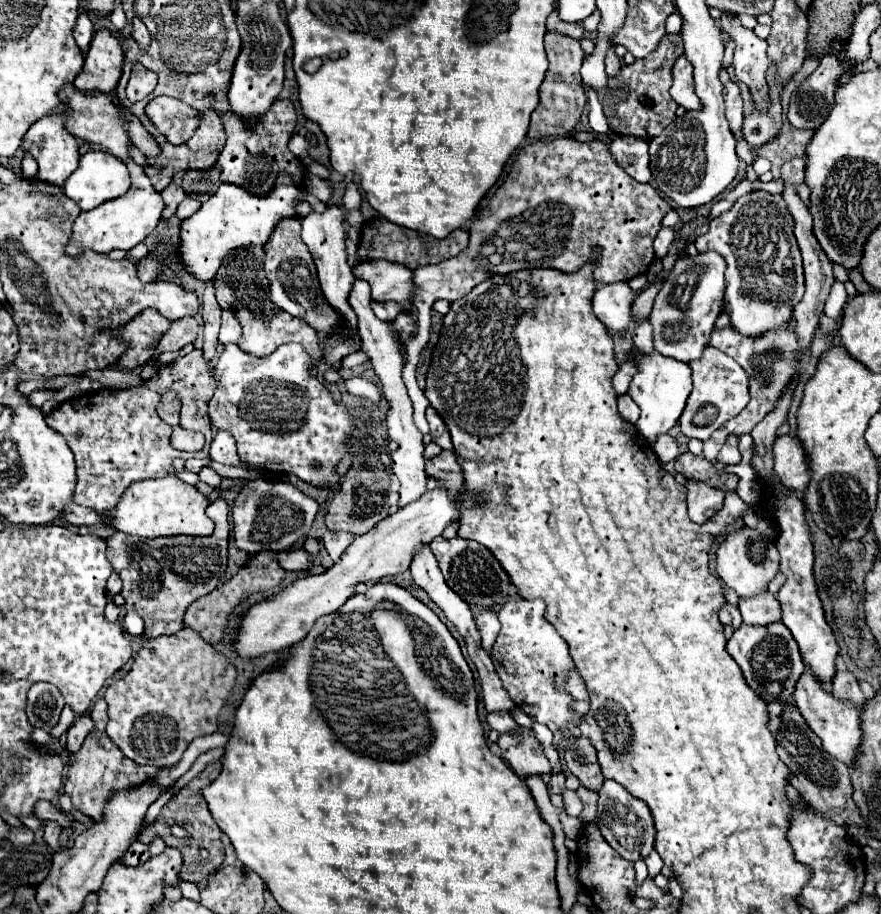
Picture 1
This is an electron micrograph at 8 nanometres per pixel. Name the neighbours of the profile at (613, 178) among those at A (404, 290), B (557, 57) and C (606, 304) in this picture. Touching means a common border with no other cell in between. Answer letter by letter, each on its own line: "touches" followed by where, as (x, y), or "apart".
A: touches (415, 290)
B: touches (549, 137)
C: touches (613, 283)

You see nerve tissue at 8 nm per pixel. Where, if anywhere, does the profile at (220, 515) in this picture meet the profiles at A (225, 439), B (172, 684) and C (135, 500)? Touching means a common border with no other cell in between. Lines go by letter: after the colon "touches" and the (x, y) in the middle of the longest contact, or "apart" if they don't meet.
A: apart
B: touches (165, 634)
C: touches (168, 535)

